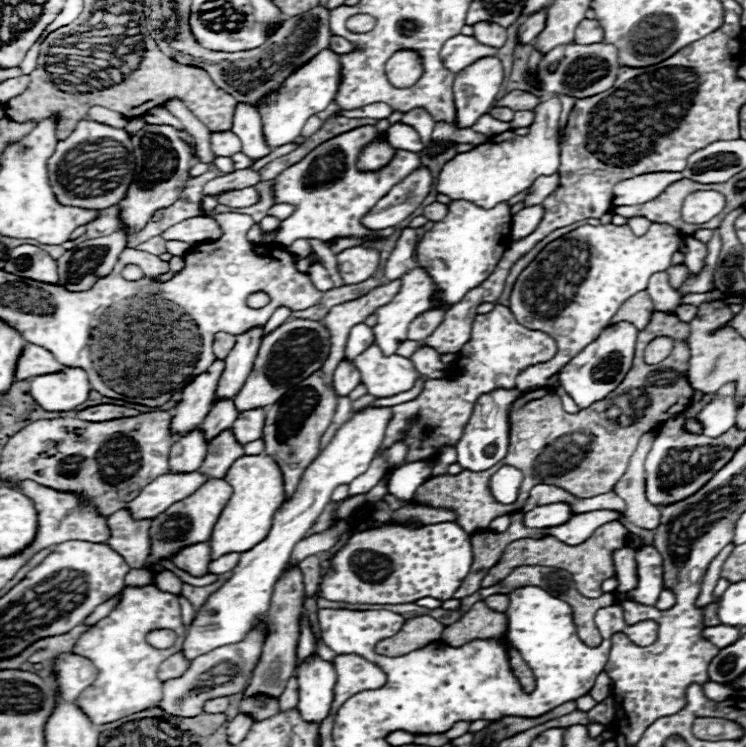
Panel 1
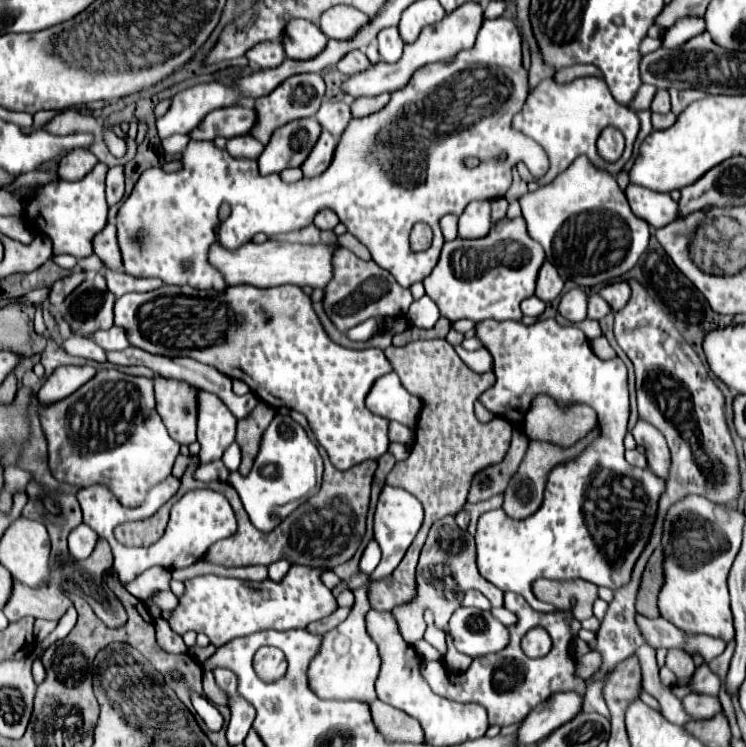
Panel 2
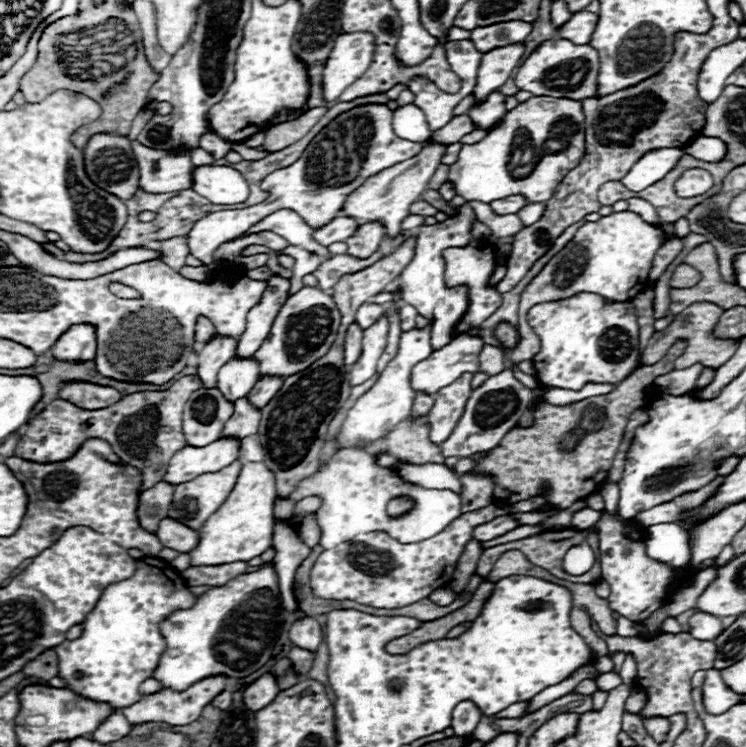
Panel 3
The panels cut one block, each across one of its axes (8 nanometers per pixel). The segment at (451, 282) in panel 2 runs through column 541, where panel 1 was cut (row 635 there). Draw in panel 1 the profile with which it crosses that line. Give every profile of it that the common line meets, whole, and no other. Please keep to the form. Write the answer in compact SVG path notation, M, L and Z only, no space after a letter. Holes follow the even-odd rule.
M256 626L246 634L246 640L230 646L222 646L216 650L210 650L208 654L202 654L192 660L190 668L186 670L184 678L180 680L182 686L176 686L176 680L166 680L164 696L160 700L160 708L164 708L172 716L184 716L192 718L202 714L202 704L206 700L218 698L218 696L230 696L238 694L246 688L252 670L256 668L260 654L262 654L262 644L266 640L266 632L262 626ZM172 682L172 684L170 684Z

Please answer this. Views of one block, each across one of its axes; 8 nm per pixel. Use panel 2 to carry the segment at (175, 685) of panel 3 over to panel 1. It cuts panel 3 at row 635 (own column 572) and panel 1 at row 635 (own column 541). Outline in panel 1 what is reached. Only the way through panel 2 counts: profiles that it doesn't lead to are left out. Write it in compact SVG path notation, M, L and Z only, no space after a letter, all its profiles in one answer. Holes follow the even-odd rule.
M368 406L352 414L352 418L340 426L332 442L316 456L310 468L306 468L306 472L302 474L302 484L298 484L294 496L290 500L284 500L278 512L274 514L272 528L266 540L262 540L262 544L256 544L250 552L240 554L236 574L218 592L214 592L206 600L202 610L196 614L182 646L188 660L194 660L196 656L202 656L218 646L226 646L226 644L234 644L242 640L244 634L256 624L256 618L258 616L264 618L270 606L274 584L280 578L282 568L288 562L292 548L316 524L318 516L330 504L330 496L334 488L340 484L350 484L356 476L366 472L368 464L372 462L376 450L380 448L384 440L384 432L390 418L392 418L392 408Z

